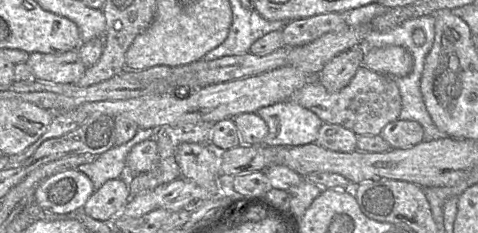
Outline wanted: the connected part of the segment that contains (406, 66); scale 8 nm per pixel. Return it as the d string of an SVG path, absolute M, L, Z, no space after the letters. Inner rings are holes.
M387 46L366 51L363 65L371 71L397 78L412 71L413 58L403 47Z

